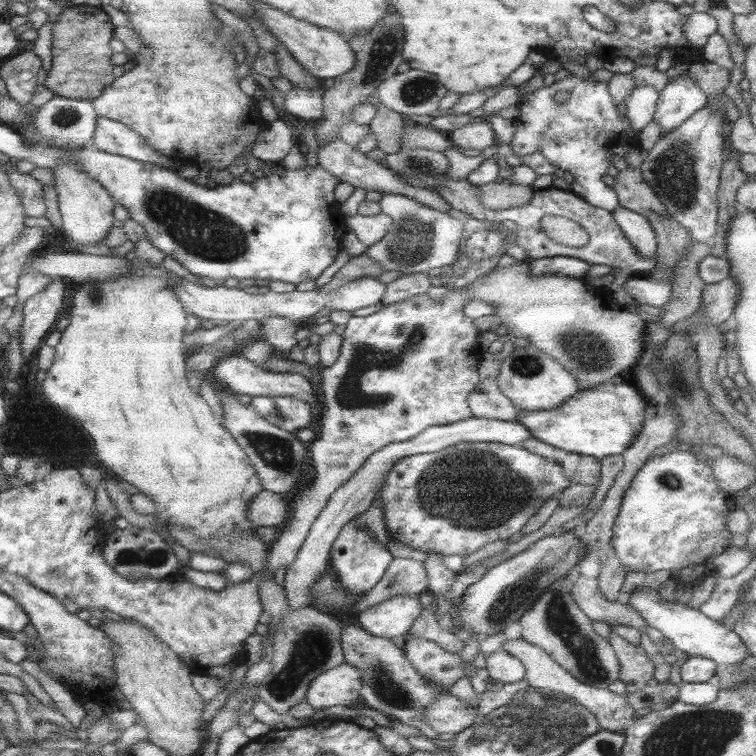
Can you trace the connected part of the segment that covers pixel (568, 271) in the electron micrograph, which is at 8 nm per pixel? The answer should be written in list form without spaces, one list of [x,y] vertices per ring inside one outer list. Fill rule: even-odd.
[[[552,256],[532,259],[530,261],[530,275],[539,275],[543,273],[555,273],[556,275],[566,277],[581,278],[585,276],[590,264],[584,260],[568,256]]]

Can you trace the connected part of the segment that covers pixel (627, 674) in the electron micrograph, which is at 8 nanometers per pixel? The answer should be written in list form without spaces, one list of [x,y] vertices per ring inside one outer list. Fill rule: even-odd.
[[[607,624],[610,628],[609,644],[614,650],[614,655],[618,660],[618,679],[625,684],[626,693],[635,692],[642,686],[647,684],[647,680],[651,680],[654,673],[654,662],[645,654],[640,646],[630,645],[626,640],[619,638],[613,631],[614,624]]]

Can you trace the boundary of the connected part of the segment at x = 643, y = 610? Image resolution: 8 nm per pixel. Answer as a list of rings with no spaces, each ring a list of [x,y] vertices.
[[[648,586],[635,588],[627,592],[627,595],[629,595],[629,598],[625,603],[631,605],[648,626],[655,628],[667,640],[670,640],[673,649],[681,650],[689,657],[700,656],[712,660],[718,667],[741,662],[748,656],[741,639],[731,629],[703,616],[703,613],[697,609],[689,608],[679,602],[663,601],[657,590],[652,590]]]

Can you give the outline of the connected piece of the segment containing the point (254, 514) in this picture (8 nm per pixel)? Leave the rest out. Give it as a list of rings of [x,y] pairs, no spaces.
[[[261,490],[247,505],[245,516],[254,527],[283,528],[287,523],[286,498]]]

